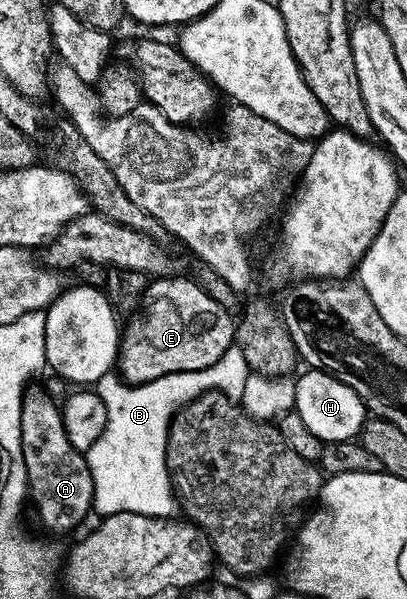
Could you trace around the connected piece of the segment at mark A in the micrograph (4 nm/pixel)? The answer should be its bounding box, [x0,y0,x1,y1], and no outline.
[21,385,93,534]

